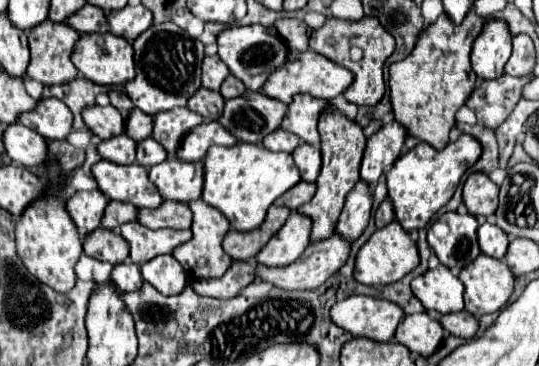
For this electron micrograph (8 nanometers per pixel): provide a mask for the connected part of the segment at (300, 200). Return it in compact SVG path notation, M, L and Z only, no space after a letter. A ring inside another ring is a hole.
M298 182L294 188L290 188L280 200L276 200L276 204L282 204L282 206L288 206L290 210L296 210L298 206L306 204L312 200L316 192L316 184L310 184L310 182Z

